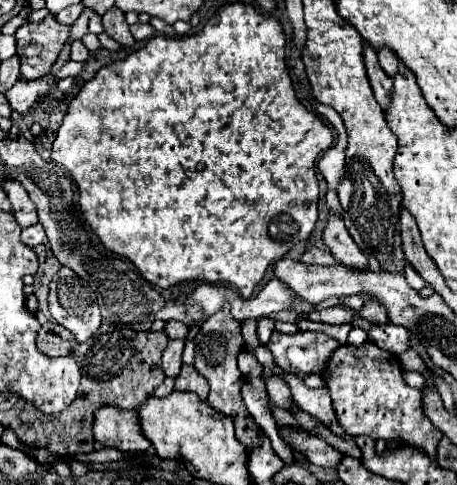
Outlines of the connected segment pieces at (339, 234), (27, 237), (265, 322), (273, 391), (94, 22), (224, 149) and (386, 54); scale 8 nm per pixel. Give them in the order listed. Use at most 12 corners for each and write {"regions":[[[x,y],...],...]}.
{"regions":[[[338,213],[328,215],[322,233],[334,259],[350,269],[370,263],[350,239]],[[40,223],[22,231],[22,243],[38,247],[46,241]],[[258,319],[258,337],[268,343],[274,331],[274,319]],[[282,377],[266,379],[268,399],[280,409],[292,407],[290,387]],[[84,9],[70,31],[70,39],[104,31],[102,17]],[[252,5],[102,67],[52,145],[100,243],[248,299],[332,131]],[[390,47],[378,49],[378,61],[390,77],[396,75],[400,61]]]}

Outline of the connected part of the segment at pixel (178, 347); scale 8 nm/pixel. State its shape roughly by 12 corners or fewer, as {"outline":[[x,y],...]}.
{"outline":[[170,341],[162,369],[168,377],[178,377],[182,367],[184,341]]}

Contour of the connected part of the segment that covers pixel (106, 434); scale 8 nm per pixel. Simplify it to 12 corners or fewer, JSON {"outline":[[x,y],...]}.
{"outline":[[104,407],[94,439],[124,453],[146,451],[136,411]]}

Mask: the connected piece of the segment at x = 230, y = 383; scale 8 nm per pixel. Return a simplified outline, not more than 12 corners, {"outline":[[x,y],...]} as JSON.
{"outline":[[230,305],[196,335],[196,371],[210,383],[208,405],[234,419],[246,451],[262,429],[242,401],[244,347]]}

